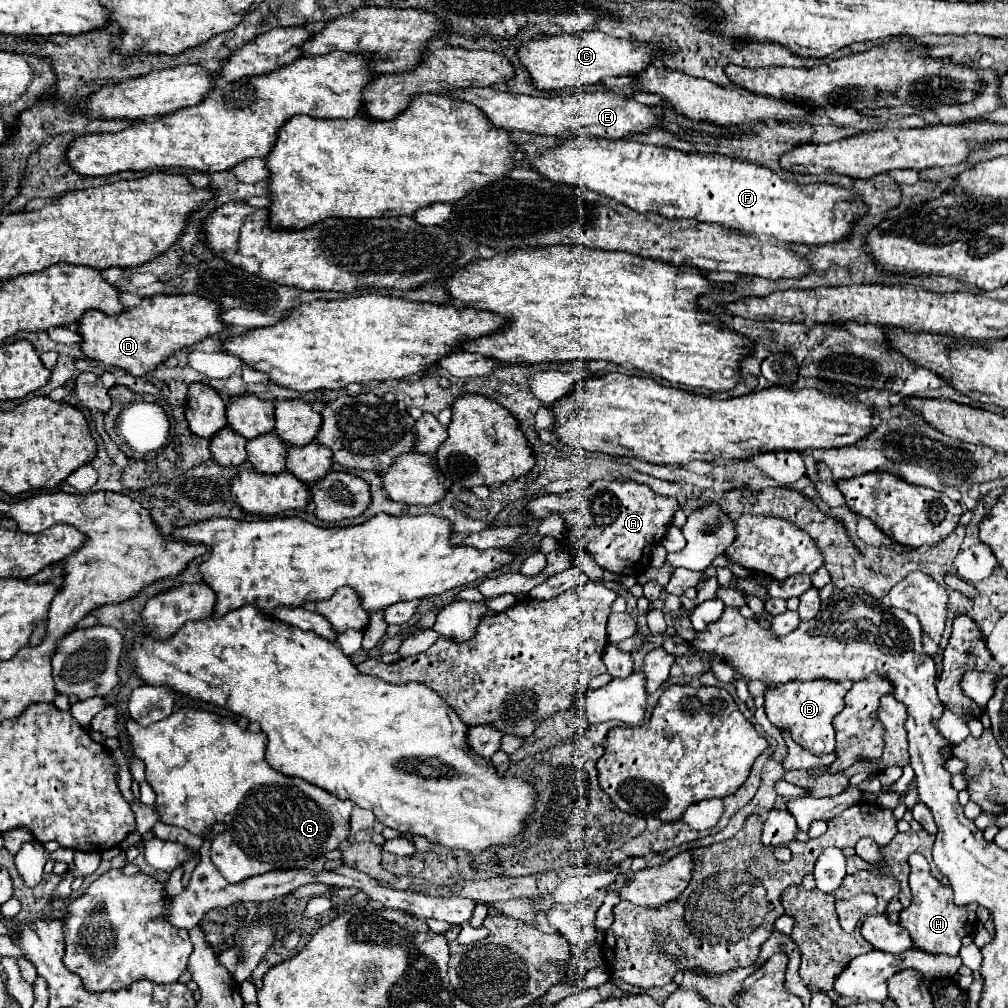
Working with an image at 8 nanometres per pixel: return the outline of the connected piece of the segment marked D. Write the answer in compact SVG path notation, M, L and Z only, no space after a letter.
M157 294L153 298L145 298L141 306L137 308L129 308L119 316L105 316L103 312L87 312L81 322L79 322L79 334L83 338L83 342L79 344L81 350L85 352L85 356L93 358L93 360L101 360L103 364L127 370L133 376L143 376L147 372L153 372L157 366L161 366L169 356L173 356L175 352L179 352L181 348L189 348L193 344L199 344L201 340L221 332L227 324L221 320L221 306L199 298L199 296L163 296Z

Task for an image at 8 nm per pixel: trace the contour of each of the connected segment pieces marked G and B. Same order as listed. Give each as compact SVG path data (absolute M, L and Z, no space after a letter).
M179 708L147 728L135 720L127 720L127 734L133 754L145 764L145 780L157 794L155 808L163 824L185 828L201 838L205 838L205 832L209 832L215 822L225 824L225 830L211 838L211 860L225 880L233 884L271 870L303 868L303 860L313 862L327 850L339 848L349 836L349 818L355 804L351 804L351 800L339 800L325 790L315 790L313 784L301 778L287 778L273 770L265 762L267 738L263 732L241 730L237 722L213 712Z
M811 680L811 682L789 682L769 688L765 694L765 714L771 724L781 732L789 732L791 738L815 756L823 756L835 750L835 732L831 720L845 708L847 690L831 680Z

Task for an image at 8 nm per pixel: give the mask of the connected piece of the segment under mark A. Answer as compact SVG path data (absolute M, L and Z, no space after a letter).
M595 480L587 488L575 488L563 494L545 494L525 506L531 518L537 520L557 512L565 520L565 544L573 555L584 550L593 556L599 568L625 576L639 576L649 568L651 550L665 536L677 508L679 504L675 498L659 496L649 486L633 480Z

